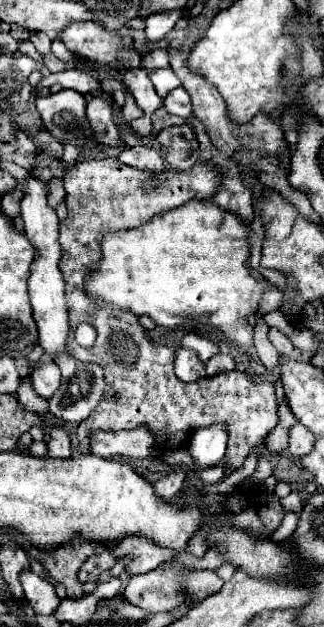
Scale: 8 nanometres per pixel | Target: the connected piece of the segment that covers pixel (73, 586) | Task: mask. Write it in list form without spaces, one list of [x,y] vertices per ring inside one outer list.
[[[75,543],[75,545],[67,547],[67,549],[65,547],[59,549],[53,555],[47,555],[39,563],[47,569],[47,573],[51,577],[55,577],[59,583],[63,583],[67,587],[67,595],[69,597],[77,597],[83,591],[83,585],[77,579],[77,573],[79,573],[81,563],[87,557],[91,557],[91,555],[99,553],[101,549],[107,549],[107,547],[111,547],[111,545],[101,545],[101,543],[99,545],[97,543]]]

